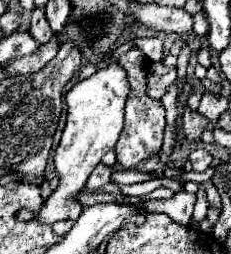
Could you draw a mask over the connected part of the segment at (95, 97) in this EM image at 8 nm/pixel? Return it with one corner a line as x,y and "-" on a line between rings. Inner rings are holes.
111,62
107,68
97,68
93,76
83,82
77,82
67,92
67,124
55,152
55,168
59,174
59,188
51,194
49,200
43,202
39,212
39,222
53,224
55,220
77,220
83,212
83,206
77,204
73,198
77,192
83,190
91,170
101,162
101,158
115,148
125,122
125,100
129,96
129,82
127,72
117,64

